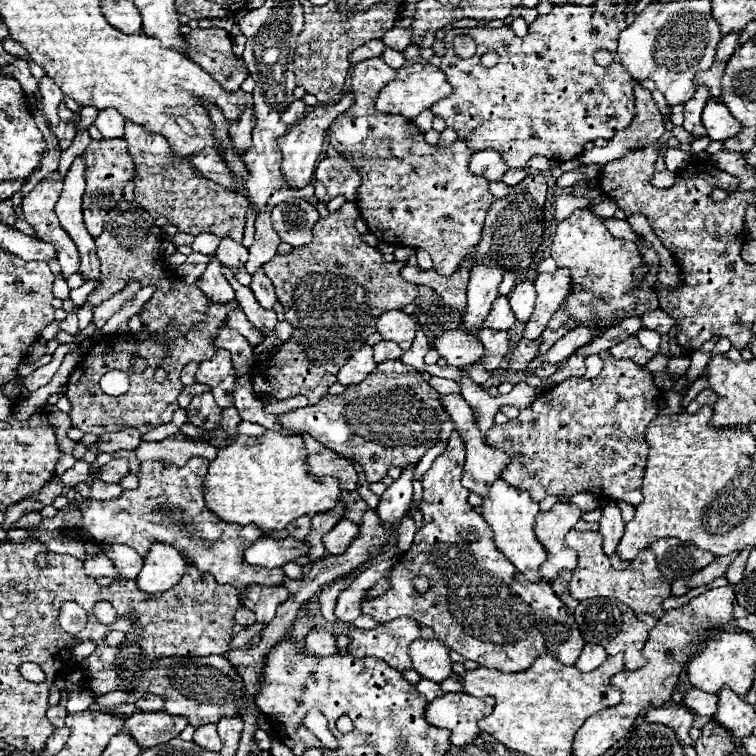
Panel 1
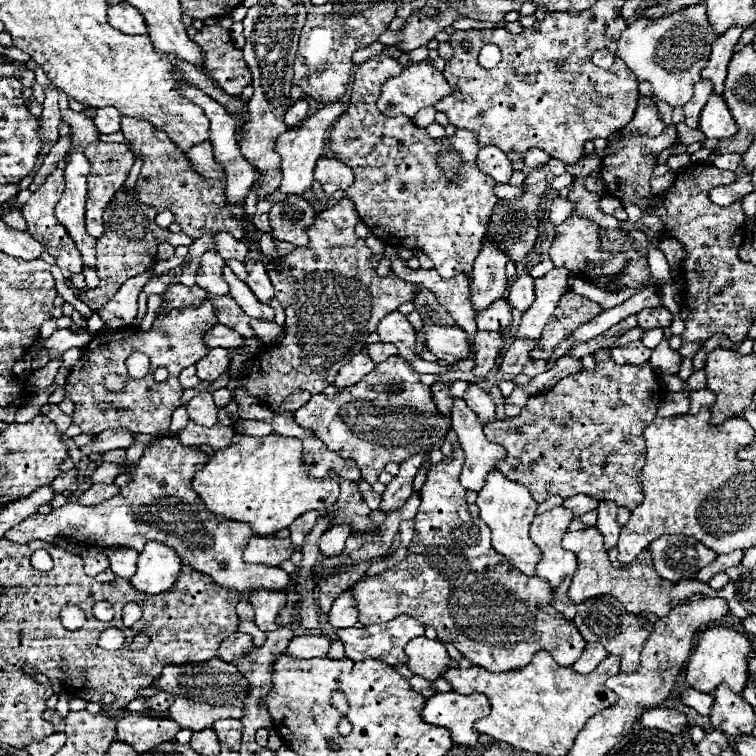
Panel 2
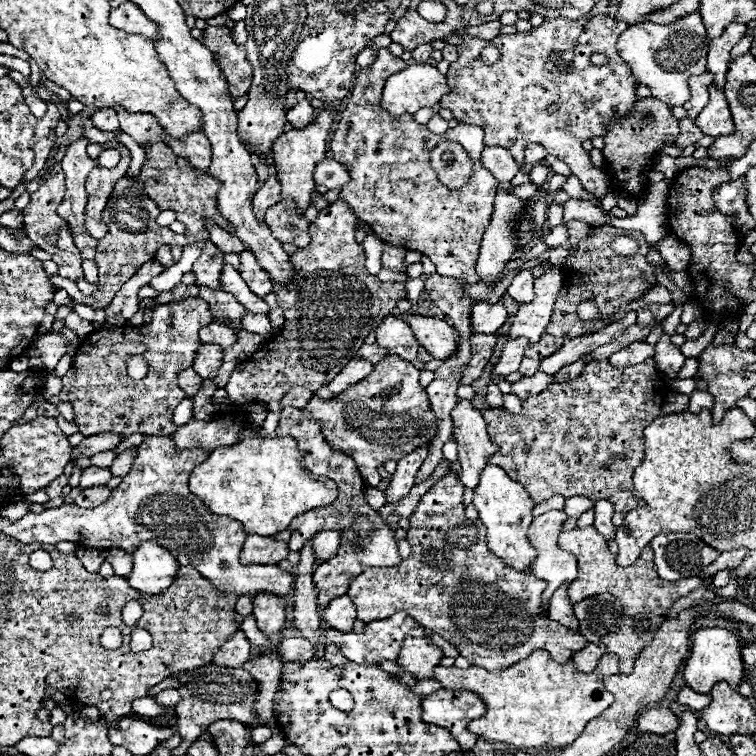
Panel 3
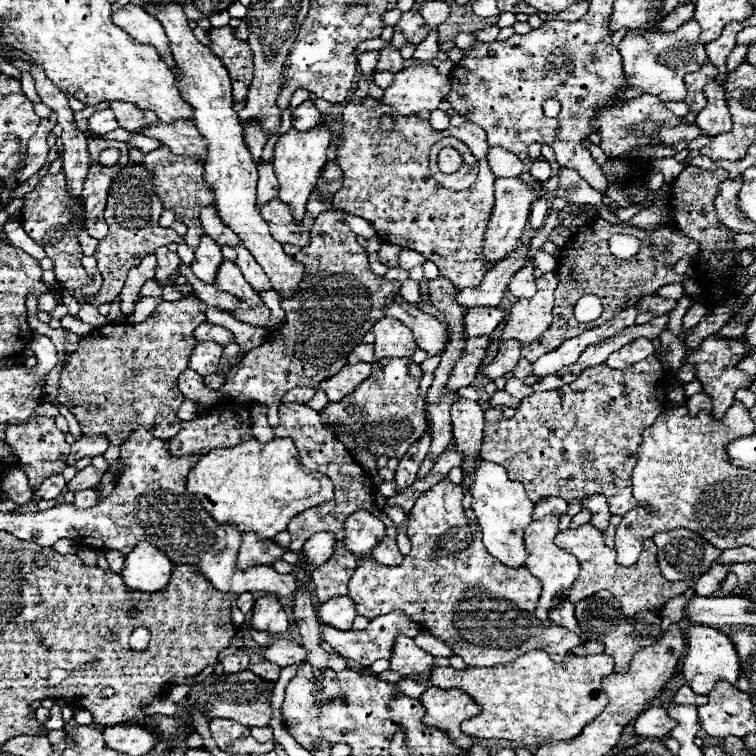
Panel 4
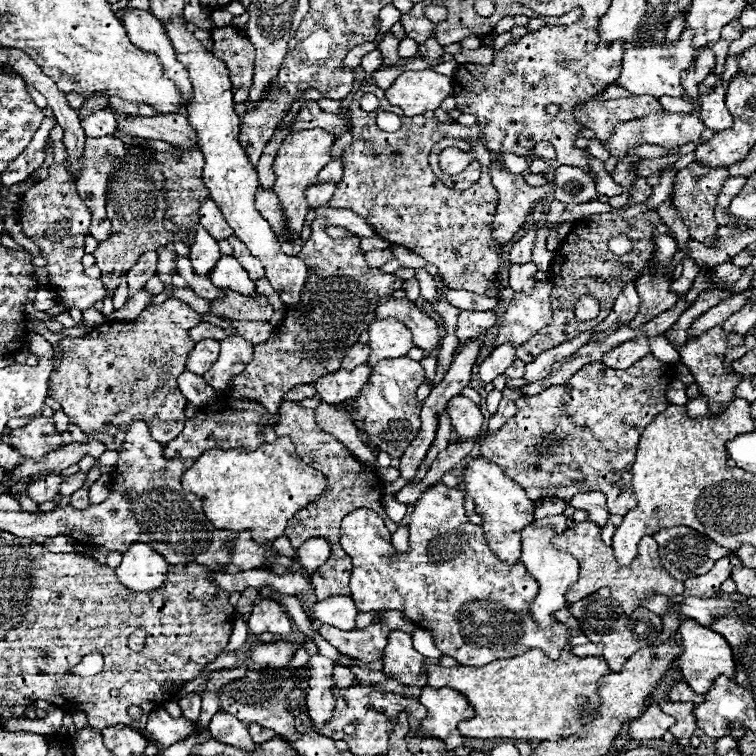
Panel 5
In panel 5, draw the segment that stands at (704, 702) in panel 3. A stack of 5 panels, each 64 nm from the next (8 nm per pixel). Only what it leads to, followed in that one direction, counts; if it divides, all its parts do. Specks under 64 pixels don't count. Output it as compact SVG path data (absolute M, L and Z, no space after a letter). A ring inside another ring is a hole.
M678 682L676 686L672 686L672 690L668 692L668 698L676 700L676 702L692 702L692 704L702 704L704 702L704 696L692 692L686 682Z

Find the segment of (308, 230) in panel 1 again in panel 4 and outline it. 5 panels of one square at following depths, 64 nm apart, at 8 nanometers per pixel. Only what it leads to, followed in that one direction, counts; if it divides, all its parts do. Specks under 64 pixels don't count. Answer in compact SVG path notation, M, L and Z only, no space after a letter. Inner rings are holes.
M270 200L260 206L260 214L270 224L272 236L282 244L294 244L304 248L310 240L310 234L292 220L292 214L288 214L288 206L280 200Z

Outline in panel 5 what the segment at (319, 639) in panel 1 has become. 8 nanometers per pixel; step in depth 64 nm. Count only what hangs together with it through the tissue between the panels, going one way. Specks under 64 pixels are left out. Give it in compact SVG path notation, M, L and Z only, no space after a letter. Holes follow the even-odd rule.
M260 642L256 644L248 654L250 654L250 662L256 666L264 666L264 668L286 668L286 664L292 660L296 646L290 642L274 642L274 644L266 644Z

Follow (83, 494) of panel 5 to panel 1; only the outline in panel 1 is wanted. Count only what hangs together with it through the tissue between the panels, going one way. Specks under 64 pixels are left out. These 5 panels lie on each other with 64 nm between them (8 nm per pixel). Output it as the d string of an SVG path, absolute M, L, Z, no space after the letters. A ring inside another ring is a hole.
M94 480L90 486L90 500L110 500L120 496L120 492L120 484L104 484L100 480Z

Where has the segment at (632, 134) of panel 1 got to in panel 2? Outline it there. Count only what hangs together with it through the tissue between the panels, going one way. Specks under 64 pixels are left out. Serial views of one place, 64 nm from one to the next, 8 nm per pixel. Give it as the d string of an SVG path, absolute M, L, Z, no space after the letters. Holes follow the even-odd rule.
M640 96L636 114L628 126L622 128L622 132L638 132L638 134L648 134L648 136L658 136L662 132L664 124L658 116L658 110L654 106L654 100L648 96Z

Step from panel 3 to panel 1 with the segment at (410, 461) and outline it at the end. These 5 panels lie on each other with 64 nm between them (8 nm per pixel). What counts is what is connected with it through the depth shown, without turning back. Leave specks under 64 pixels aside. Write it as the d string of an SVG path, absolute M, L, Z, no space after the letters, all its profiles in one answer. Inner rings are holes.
M414 464L402 468L400 478L396 478L380 498L376 508L380 522L394 522L396 526L404 518L410 502L412 502L412 480L414 480Z

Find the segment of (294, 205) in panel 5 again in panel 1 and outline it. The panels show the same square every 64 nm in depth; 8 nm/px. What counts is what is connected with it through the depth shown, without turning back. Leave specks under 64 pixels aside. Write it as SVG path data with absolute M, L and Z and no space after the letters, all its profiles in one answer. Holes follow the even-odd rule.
M352 92L346 98L342 98L340 102L336 102L334 106L314 108L290 132L286 132L284 136L278 138L278 146L280 146L280 152L282 152L282 176L284 176L284 184L288 188L300 190L300 188L312 184L312 180L314 180L312 178L314 176L314 168L316 168L316 162L318 162L320 152L322 152L322 146L324 146L324 136L326 136L330 124L342 112L346 112L350 106L352 106Z

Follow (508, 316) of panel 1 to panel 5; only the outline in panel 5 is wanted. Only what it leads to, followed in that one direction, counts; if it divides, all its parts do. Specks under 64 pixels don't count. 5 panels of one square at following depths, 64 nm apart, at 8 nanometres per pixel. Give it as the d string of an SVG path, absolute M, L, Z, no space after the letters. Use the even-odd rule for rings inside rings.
M492 310L488 312L460 312L458 314L458 326L456 326L456 338L460 342L466 342L468 338L476 336L476 332L484 332L492 328L496 322L496 316Z

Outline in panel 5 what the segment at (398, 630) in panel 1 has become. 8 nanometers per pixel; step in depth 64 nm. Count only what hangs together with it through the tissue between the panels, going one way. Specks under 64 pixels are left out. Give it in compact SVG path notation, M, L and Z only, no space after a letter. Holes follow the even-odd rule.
M388 610L378 618L382 620L380 624L370 624L370 626L366 626L362 630L354 630L354 632L340 632L338 628L330 628L330 624L322 624L318 628L318 632L342 654L360 658L364 662L372 662L382 656L382 652L384 652L382 648L388 642L388 632L392 632L392 628L400 628L408 634L412 634L416 630L416 624L412 624L402 612Z

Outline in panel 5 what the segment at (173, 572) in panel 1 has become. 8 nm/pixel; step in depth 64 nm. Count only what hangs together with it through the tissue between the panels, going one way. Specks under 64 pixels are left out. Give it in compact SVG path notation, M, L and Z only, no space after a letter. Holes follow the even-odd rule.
M134 542L122 554L122 562L114 572L118 582L130 590L154 590L162 586L166 568L166 560L148 544Z

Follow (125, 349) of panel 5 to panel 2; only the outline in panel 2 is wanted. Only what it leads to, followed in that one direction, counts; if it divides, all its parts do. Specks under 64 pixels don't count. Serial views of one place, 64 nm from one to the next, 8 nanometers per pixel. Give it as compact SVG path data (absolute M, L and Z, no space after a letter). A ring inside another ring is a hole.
M204 300L200 306L188 306L178 310L168 310L156 316L152 328L148 332L140 332L134 326L118 328L108 332L108 328L100 330L84 348L82 358L76 362L72 372L64 384L64 398L76 404L74 410L74 424L82 428L84 434L96 436L108 428L116 430L130 430L136 434L168 434L172 412L182 404L180 398L184 390L178 384L178 374L200 360L206 352L204 344L204 328L208 324L216 324L212 302ZM132 352L142 352L150 358L150 372L142 380L128 378L126 358ZM166 368L168 378L164 382L154 380L154 370ZM108 374L126 376L126 384L118 392L110 392L102 380Z

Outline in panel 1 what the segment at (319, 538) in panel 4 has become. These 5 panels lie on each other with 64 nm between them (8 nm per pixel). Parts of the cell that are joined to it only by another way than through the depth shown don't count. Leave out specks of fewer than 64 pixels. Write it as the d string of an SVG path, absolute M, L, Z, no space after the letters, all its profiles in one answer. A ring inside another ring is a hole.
M340 520L340 522L322 538L322 544L324 544L324 548L328 550L328 554L338 556L338 554L344 552L344 548L346 548L358 534L360 534L360 530L358 530L358 526L356 526L354 522L350 522L350 520Z

